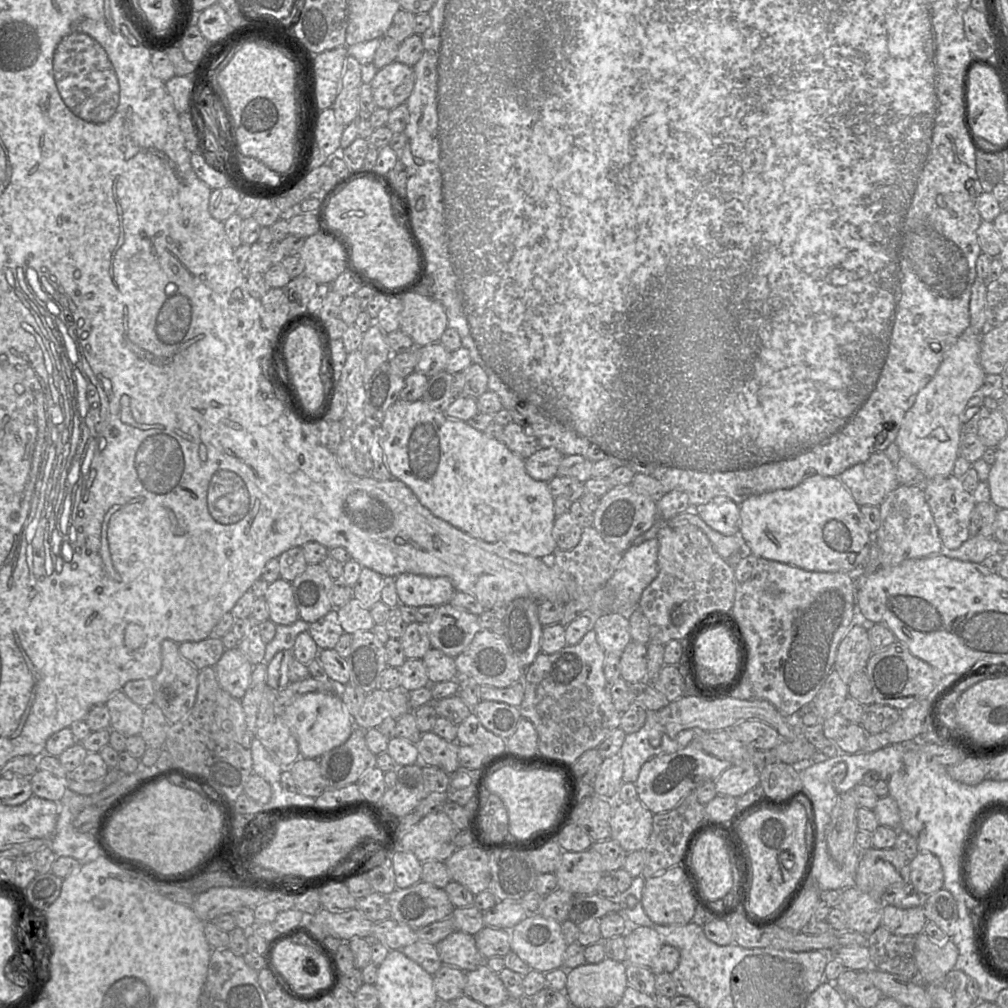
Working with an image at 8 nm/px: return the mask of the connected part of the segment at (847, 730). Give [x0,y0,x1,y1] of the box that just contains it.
[821,713,867,754]

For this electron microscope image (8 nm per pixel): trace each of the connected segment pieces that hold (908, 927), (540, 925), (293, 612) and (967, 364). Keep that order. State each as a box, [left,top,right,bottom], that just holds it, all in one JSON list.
[[881,904,928,936],[511,913,567,973],[263,579,300,625],[895,326,986,481]]

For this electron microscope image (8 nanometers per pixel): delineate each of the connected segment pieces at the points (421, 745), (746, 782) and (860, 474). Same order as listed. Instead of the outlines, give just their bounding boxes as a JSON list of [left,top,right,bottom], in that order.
[[415,730,459,774],[714,762,760,798],[838,452,898,506]]

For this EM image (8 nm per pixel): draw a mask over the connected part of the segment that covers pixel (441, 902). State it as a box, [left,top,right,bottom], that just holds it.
[387,880,454,929]

